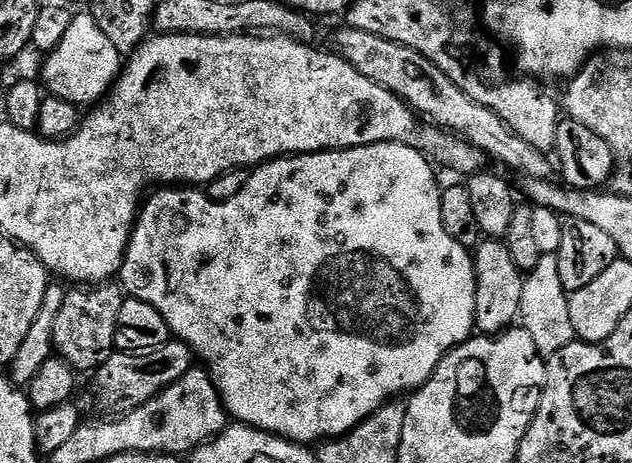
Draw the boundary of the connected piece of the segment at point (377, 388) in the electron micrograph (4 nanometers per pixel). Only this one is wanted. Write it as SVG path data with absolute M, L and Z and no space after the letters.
M381 141L375 145L365 145L364 147L329 149L326 153L299 153L289 157L276 157L273 161L267 161L257 166L250 173L244 191L240 191L240 195L236 195L227 201L213 201L209 195L198 187L159 188L157 191L151 192L141 206L138 222L134 225L134 234L130 237L130 246L126 249L126 257L122 261L121 284L129 296L138 297L144 303L152 303L152 307L156 307L160 311L160 315L164 315L171 334L177 340L186 344L189 349L194 350L195 358L208 370L210 377L214 380L214 386L218 389L218 394L222 396L222 402L226 405L227 414L235 422L249 425L252 429L262 429L266 433L273 433L275 437L285 437L287 441L295 443L311 443L310 441L325 443L331 439L344 437L346 434L353 432L362 421L369 420L370 416L378 409L381 409L383 405L401 398L398 397L401 393L410 395L421 389L426 380L438 370L438 364L458 345L463 345L465 341L469 341L475 332L474 320L476 319L478 275L477 271L474 270L474 259L471 250L459 243L446 229L444 215L442 214L443 186L438 185L438 177L434 172L436 172L436 169L431 158L427 157L425 153L421 153L419 149L413 149L395 141Z

